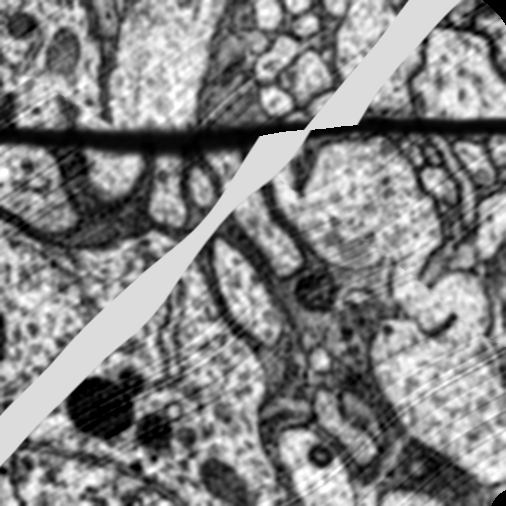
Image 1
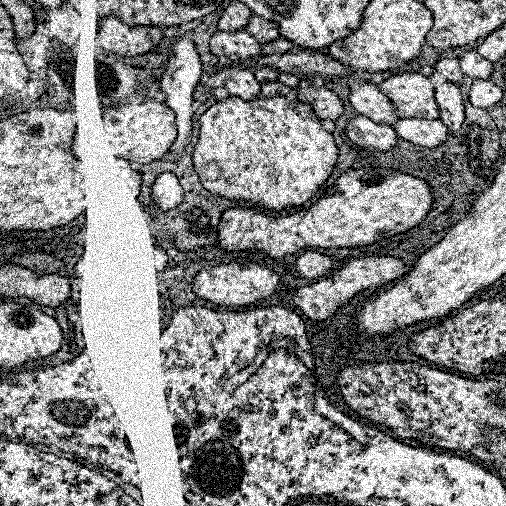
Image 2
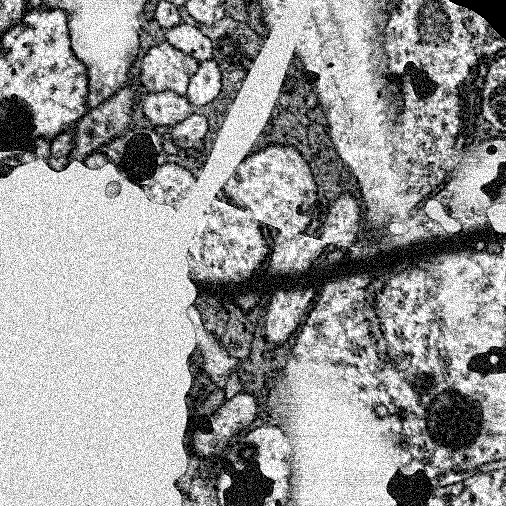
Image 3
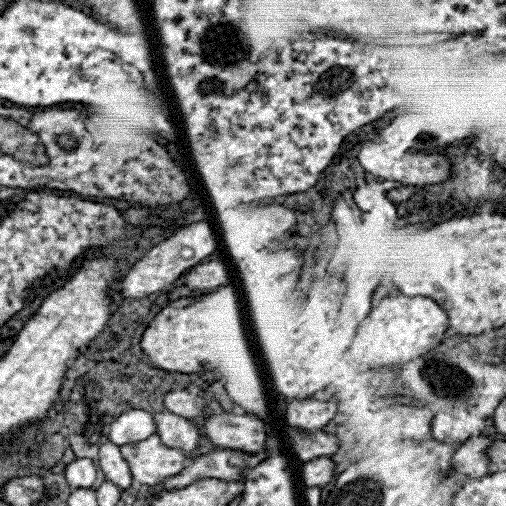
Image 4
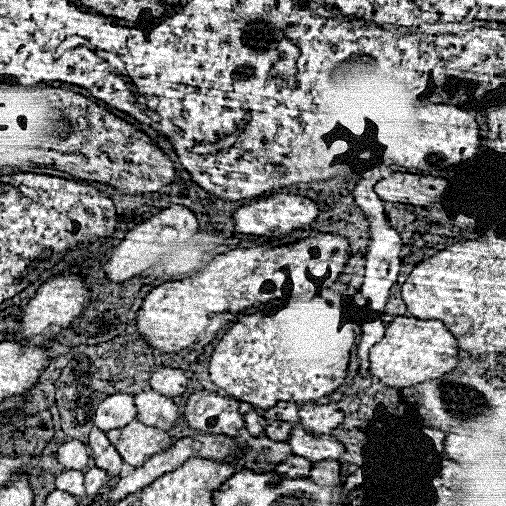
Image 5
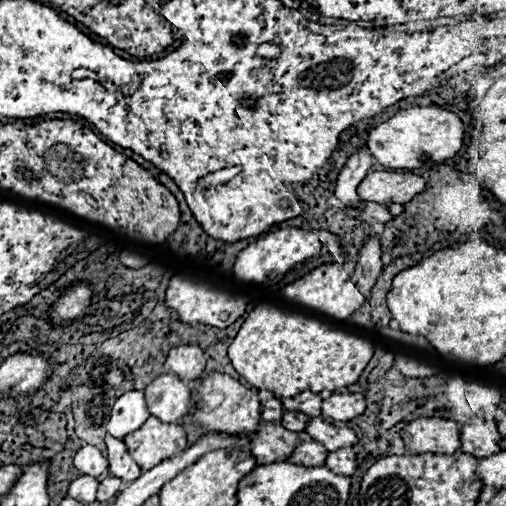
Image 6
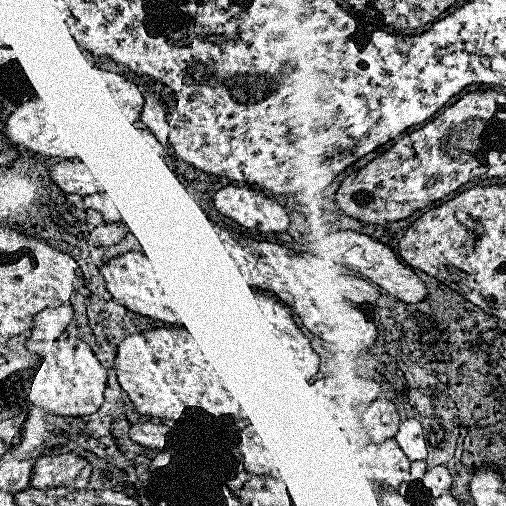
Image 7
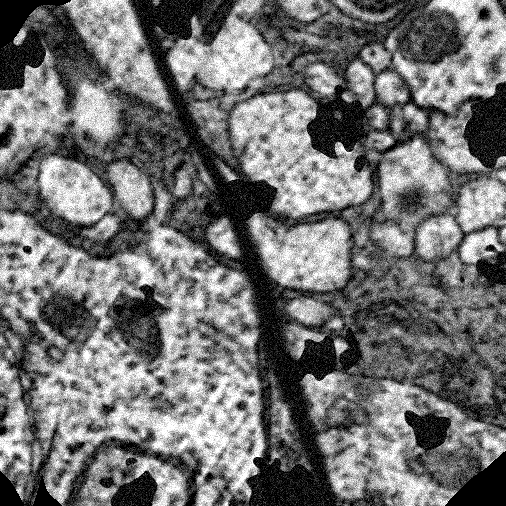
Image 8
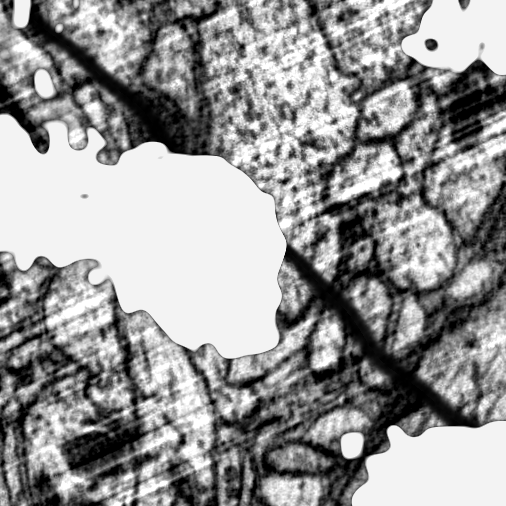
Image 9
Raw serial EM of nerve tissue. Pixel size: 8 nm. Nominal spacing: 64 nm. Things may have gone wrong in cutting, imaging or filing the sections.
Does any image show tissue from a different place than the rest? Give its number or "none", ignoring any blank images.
9

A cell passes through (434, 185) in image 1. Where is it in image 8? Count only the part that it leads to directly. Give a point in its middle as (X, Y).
(323, 80)

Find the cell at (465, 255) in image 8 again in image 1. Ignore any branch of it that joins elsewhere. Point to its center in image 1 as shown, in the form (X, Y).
(276, 101)

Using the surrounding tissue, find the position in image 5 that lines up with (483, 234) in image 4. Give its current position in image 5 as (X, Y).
(488, 256)

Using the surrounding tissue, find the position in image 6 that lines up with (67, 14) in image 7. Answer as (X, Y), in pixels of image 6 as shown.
(449, 55)

